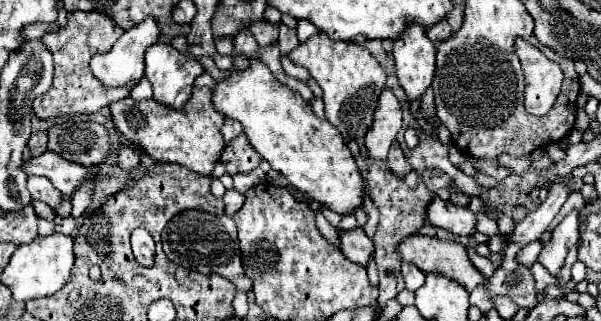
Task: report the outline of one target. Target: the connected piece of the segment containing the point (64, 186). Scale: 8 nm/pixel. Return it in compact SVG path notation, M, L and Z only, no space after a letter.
M43 152L37 158L31 158L29 162L23 164L23 170L27 174L37 174L37 176L45 176L53 182L53 186L65 194L65 196L73 196L73 192L85 184L85 180L91 180L91 166L83 166L83 164L75 164L69 162L65 158L61 158L55 152Z

